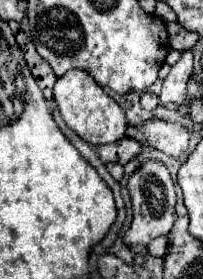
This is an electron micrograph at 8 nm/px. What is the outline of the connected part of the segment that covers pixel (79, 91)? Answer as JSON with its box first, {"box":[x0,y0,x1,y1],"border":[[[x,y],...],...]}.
{"box":[53,70,127,146],"border":[[[71,70],[65,76],[61,76],[53,88],[53,96],[55,102],[59,106],[59,112],[65,120],[65,124],[85,142],[93,144],[93,146],[101,146],[101,144],[109,144],[115,140],[121,140],[125,136],[125,128],[127,128],[127,118],[125,112],[121,110],[121,106],[109,98],[99,84],[95,84],[95,80],[87,74],[87,72],[79,72],[79,70]]]}

